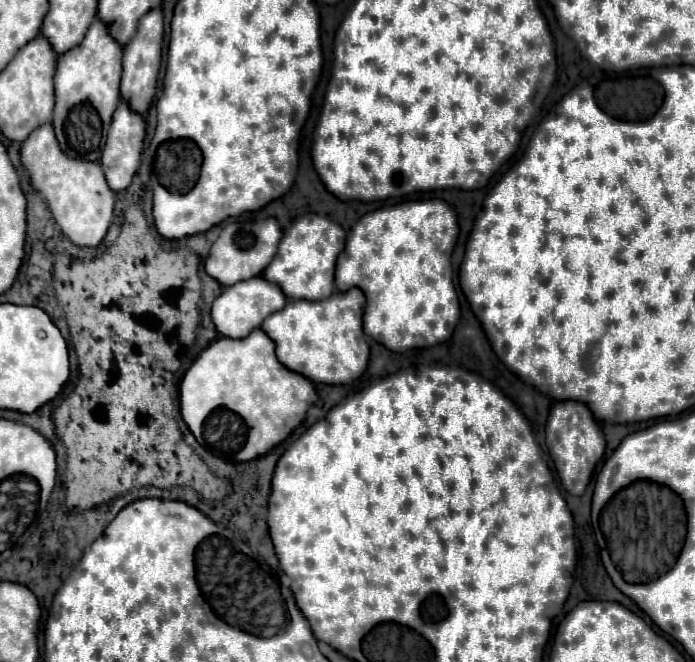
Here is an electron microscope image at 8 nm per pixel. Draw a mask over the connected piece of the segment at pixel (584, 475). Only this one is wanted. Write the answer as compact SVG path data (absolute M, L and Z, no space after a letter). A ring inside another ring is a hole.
M572 400L556 402L546 422L546 446L554 460L554 466L556 466L556 472L560 476L564 490L572 496L582 496L606 448L602 430L598 422L592 418L590 410L584 404L572 402Z

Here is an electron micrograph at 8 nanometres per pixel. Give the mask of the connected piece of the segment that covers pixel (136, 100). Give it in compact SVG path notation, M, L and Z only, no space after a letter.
M150 10L146 16L142 16L136 36L130 40L130 44L124 46L120 96L122 96L122 102L126 102L130 110L134 110L136 114L144 114L154 100L158 70L160 70L160 60L162 60L162 36L164 36L162 10Z

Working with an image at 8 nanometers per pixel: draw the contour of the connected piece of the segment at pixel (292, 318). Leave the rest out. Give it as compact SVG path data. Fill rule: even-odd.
M358 288L334 292L330 298L318 302L292 300L266 318L260 328L276 344L276 358L288 370L302 374L314 384L350 384L362 376L370 356L370 346L362 332L364 302L366 298Z

